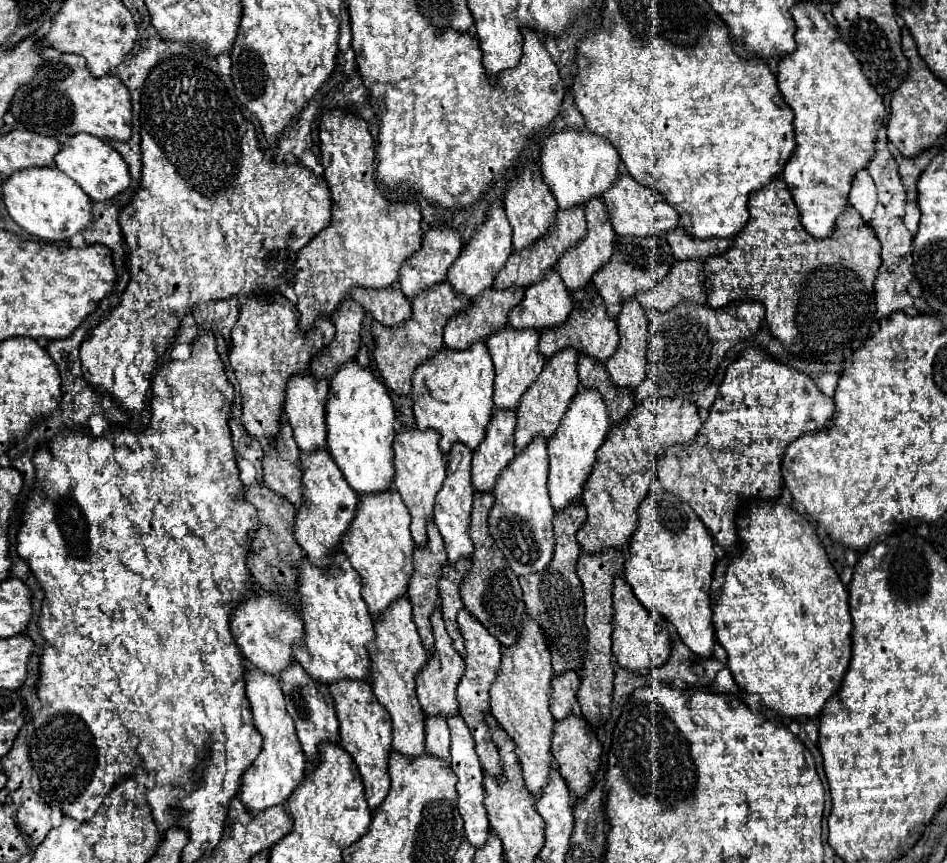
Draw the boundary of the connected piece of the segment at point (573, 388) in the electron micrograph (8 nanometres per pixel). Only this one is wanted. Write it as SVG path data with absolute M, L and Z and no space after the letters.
M566 348L566 350L558 350L552 358L548 358L544 370L540 372L538 380L534 382L534 386L530 386L522 398L520 398L520 406L516 410L518 414L518 424L516 424L516 450L524 450L536 434L542 434L544 438L550 438L554 434L554 430L558 428L570 400L574 398L574 394L578 392L578 372L576 372L576 360L578 360L578 352L574 348Z

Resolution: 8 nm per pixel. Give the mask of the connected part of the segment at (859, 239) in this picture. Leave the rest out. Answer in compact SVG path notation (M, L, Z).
M776 178L772 180L768 186L756 190L750 194L750 200L748 200L748 212L750 212L750 218L746 222L746 226L740 230L740 234L734 238L730 250L726 250L726 254L722 256L714 256L714 258L708 258L704 262L704 272L706 272L706 294L708 294L708 304L712 308L722 308L734 300L758 300L762 302L762 306L766 308L766 320L768 320L768 328L770 332L794 354L798 356L800 360L804 362L816 362L816 364L824 364L828 370L834 370L834 372L842 372L846 366L852 364L852 356L856 350L862 348L862 342L868 338L868 334L872 332L870 324L874 322L874 314L876 314L876 302L874 302L874 278L878 274L878 266L880 266L880 242L874 234L874 230L870 228L868 222L862 220L862 216L848 204L844 214L836 220L834 224L834 232L832 236L828 238L814 238L810 236L804 226L800 224L800 214L796 210L796 204L792 202L792 196L784 184L782 178Z

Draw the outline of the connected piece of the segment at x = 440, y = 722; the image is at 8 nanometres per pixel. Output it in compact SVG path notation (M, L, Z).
M424 714L424 728L426 728L426 752L450 760L450 732L446 726L446 718L442 716L426 716Z

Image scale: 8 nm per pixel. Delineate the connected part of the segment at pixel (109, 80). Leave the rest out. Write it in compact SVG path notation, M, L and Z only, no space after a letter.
M60 54L44 62L32 82L16 90L10 102L10 112L20 128L52 136L60 142L80 132L102 140L126 142L132 132L132 104L126 86L122 86L114 74L94 78L86 72L84 58L76 54Z

